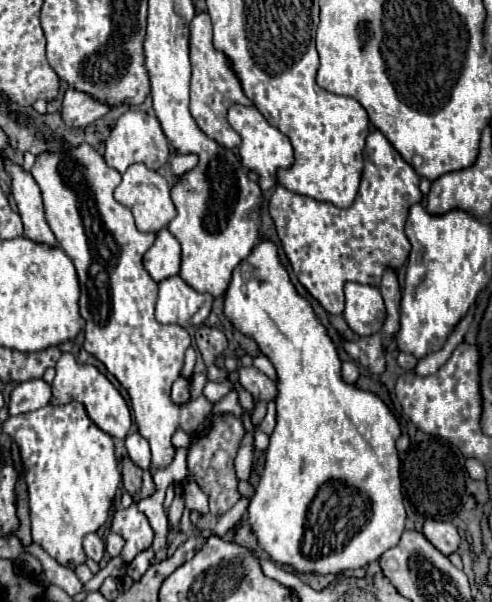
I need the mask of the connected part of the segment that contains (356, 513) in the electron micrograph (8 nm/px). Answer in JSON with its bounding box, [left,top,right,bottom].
[224,240,406,576]

